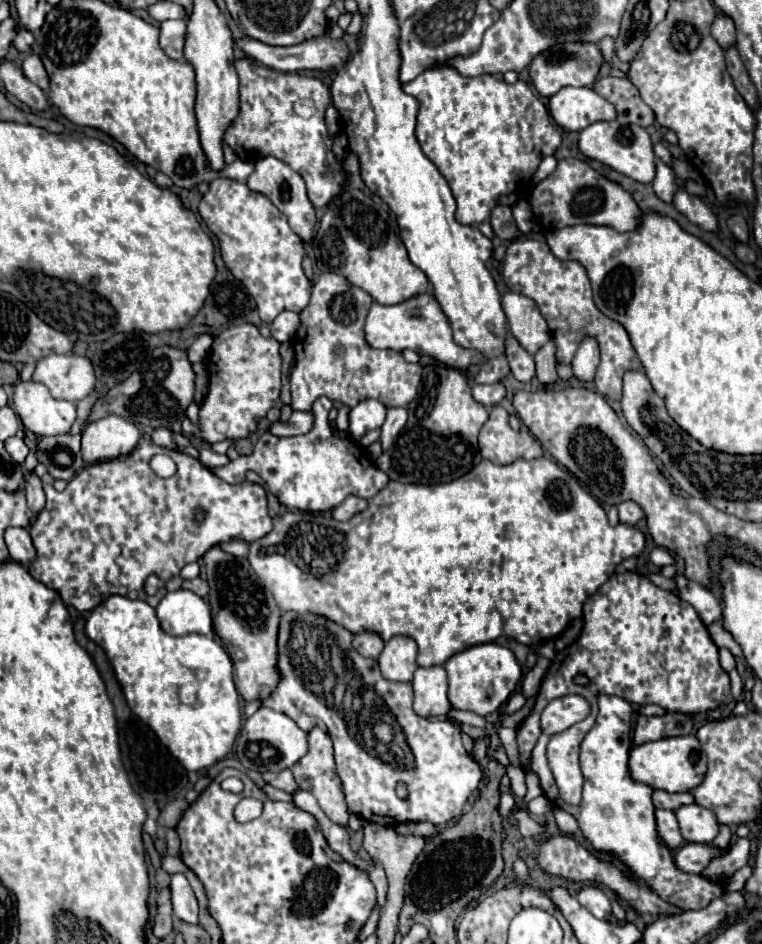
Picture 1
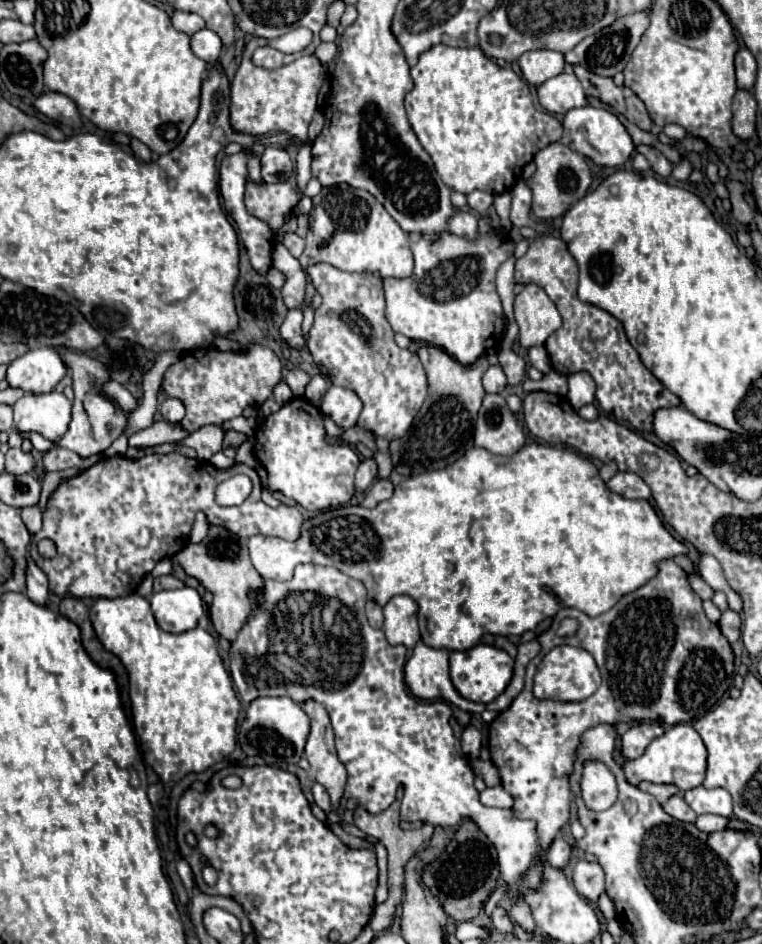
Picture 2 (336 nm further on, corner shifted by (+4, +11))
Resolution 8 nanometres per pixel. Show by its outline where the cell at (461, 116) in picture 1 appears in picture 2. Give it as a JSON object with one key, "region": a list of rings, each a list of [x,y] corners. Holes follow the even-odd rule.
{"region":[[[435,45],[421,53],[417,65],[411,69],[411,77],[415,87],[405,97],[407,119],[419,143],[431,155],[441,181],[453,191],[465,195],[475,189],[489,191],[491,195],[511,191],[519,181],[523,167],[533,161],[535,153],[551,141],[561,139],[561,123],[541,107],[537,97],[531,97],[525,81],[511,67],[499,69],[481,53],[479,47],[459,49]]]}

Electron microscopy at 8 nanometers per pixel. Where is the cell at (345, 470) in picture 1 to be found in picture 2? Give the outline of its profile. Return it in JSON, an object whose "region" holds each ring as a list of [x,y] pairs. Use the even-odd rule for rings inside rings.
{"region":[[[295,397],[289,403],[285,403],[277,413],[271,413],[265,417],[263,423],[259,423],[255,431],[255,455],[263,463],[263,467],[269,473],[269,489],[281,491],[285,497],[295,499],[301,507],[307,511],[321,511],[321,509],[337,509],[355,495],[355,473],[359,465],[359,457],[353,447],[341,443],[329,443],[325,441],[325,427],[321,411],[311,405],[305,397]]]}

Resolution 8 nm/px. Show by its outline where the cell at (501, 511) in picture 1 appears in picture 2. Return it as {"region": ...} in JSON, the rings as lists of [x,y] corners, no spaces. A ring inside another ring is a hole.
{"region":[[[531,443],[519,449],[513,457],[501,457],[493,455],[487,449],[473,447],[469,453],[465,453],[461,459],[457,459],[453,465],[447,465],[445,469],[421,473],[417,477],[403,479],[397,487],[391,499],[381,501],[373,509],[365,509],[359,505],[343,505],[339,509],[325,509],[317,513],[311,519],[305,519],[299,539],[297,541],[285,541],[277,537],[263,537],[255,535],[249,539],[249,555],[253,567],[259,571],[263,579],[273,581],[289,581],[293,577],[293,569],[299,563],[311,563],[311,565],[331,565],[339,569],[341,573],[359,579],[371,601],[385,607],[387,601],[395,595],[409,595],[415,599],[418,605],[417,618],[419,616],[427,619],[429,634],[421,636],[421,640],[429,647],[435,649],[449,649],[449,651],[465,651],[479,643],[483,633],[495,633],[495,635],[523,635],[525,631],[535,629],[543,619],[553,617],[563,607],[575,607],[583,613],[589,613],[591,617],[601,615],[609,611],[625,593],[631,593],[633,589],[639,589],[645,585],[651,577],[657,575],[657,561],[669,559],[675,555],[687,553],[685,545],[679,543],[661,523],[655,509],[649,505],[649,501],[629,501],[623,497],[617,497],[607,489],[607,485],[599,479],[597,467],[577,453],[563,449],[563,447],[551,447],[551,445],[539,445]]]}

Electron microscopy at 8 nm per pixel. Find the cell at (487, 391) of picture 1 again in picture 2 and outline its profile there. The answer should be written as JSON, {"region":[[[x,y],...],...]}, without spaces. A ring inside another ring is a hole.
{"region":[[[493,365],[485,371],[483,375],[483,387],[487,393],[503,393],[505,387],[507,387],[507,379],[505,379],[505,373],[499,365]]]}

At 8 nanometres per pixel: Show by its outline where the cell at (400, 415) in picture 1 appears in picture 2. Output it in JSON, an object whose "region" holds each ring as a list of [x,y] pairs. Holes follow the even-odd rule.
{"region":[[[371,457],[371,459],[363,459],[359,469],[357,469],[357,475],[355,475],[355,487],[357,487],[357,493],[363,493],[377,477],[377,461]]]}

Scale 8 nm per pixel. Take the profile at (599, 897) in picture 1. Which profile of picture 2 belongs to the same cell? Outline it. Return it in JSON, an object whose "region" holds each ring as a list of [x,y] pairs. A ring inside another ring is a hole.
{"region":[[[579,861],[573,869],[573,883],[579,895],[589,899],[591,903],[597,903],[601,891],[605,891],[605,873],[599,863]]]}

